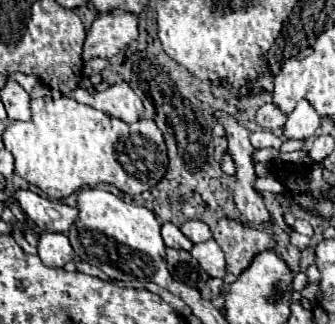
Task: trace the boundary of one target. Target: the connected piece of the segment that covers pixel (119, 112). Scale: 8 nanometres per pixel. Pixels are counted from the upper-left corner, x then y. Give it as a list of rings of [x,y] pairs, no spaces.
[[[126,82],[114,84],[114,86],[110,86],[108,90],[96,94],[96,96],[88,94],[82,88],[76,88],[76,90],[72,90],[72,94],[66,94],[66,96],[74,98],[78,102],[90,104],[96,110],[102,110],[102,112],[106,112],[114,118],[124,120],[124,122],[138,122],[144,114],[142,100],[134,94],[134,90]]]

